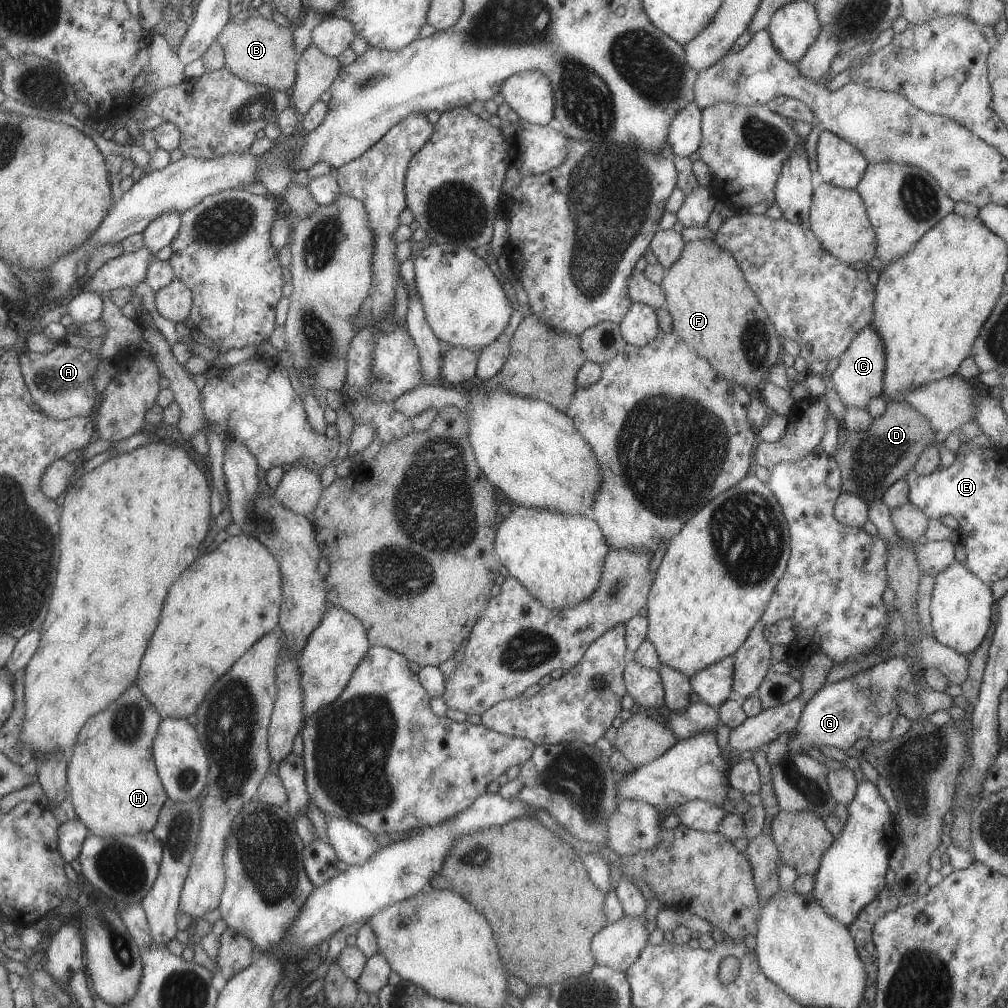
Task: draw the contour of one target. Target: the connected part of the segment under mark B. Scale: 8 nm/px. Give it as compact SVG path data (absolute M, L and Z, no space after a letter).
M254 14L241 23L228 20L219 42L225 52L225 67L238 78L255 85L264 85L275 91L290 93L297 79L297 62L300 54L294 49L293 29L278 25Z

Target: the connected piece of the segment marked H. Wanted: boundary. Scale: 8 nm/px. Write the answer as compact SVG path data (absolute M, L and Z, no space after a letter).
M135 684L107 706L106 710L95 714L94 718L90 717L82 727L67 766L67 786L77 818L84 823L90 834L99 837L137 835L151 831L158 822L161 808L169 799L152 752L161 719L158 710Z

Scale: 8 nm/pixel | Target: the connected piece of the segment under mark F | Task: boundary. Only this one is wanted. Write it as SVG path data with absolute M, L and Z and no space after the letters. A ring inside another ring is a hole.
M712 239L685 242L680 258L667 268L661 287L666 295L665 308L673 318L673 328L678 336L701 357L706 358L717 374L731 385L740 385L753 394L760 394L763 384L781 367L783 340L772 328L770 318L750 290L732 254L720 248Z

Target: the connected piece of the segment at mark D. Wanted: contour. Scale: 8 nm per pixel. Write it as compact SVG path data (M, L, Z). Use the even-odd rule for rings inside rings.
M887 400L885 414L875 418L870 428L846 431L842 435L835 457L841 470L843 490L860 495L868 504L880 500L896 481L914 470L921 454L932 446L938 446L938 442L929 418L906 400Z

